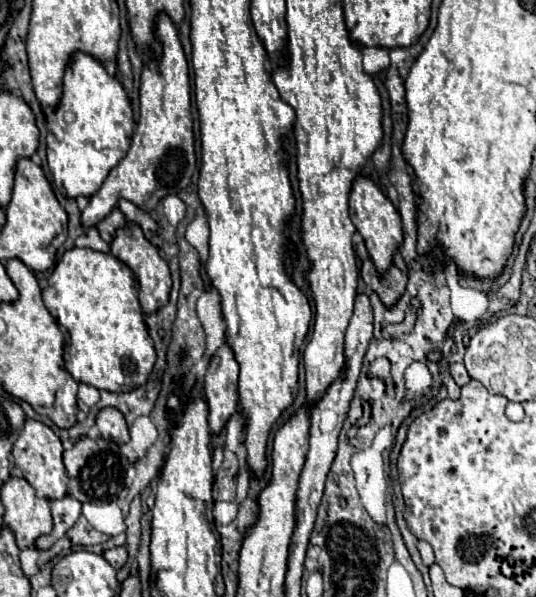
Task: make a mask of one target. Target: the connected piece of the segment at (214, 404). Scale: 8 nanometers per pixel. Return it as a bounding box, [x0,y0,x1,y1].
[203,340,239,434]

